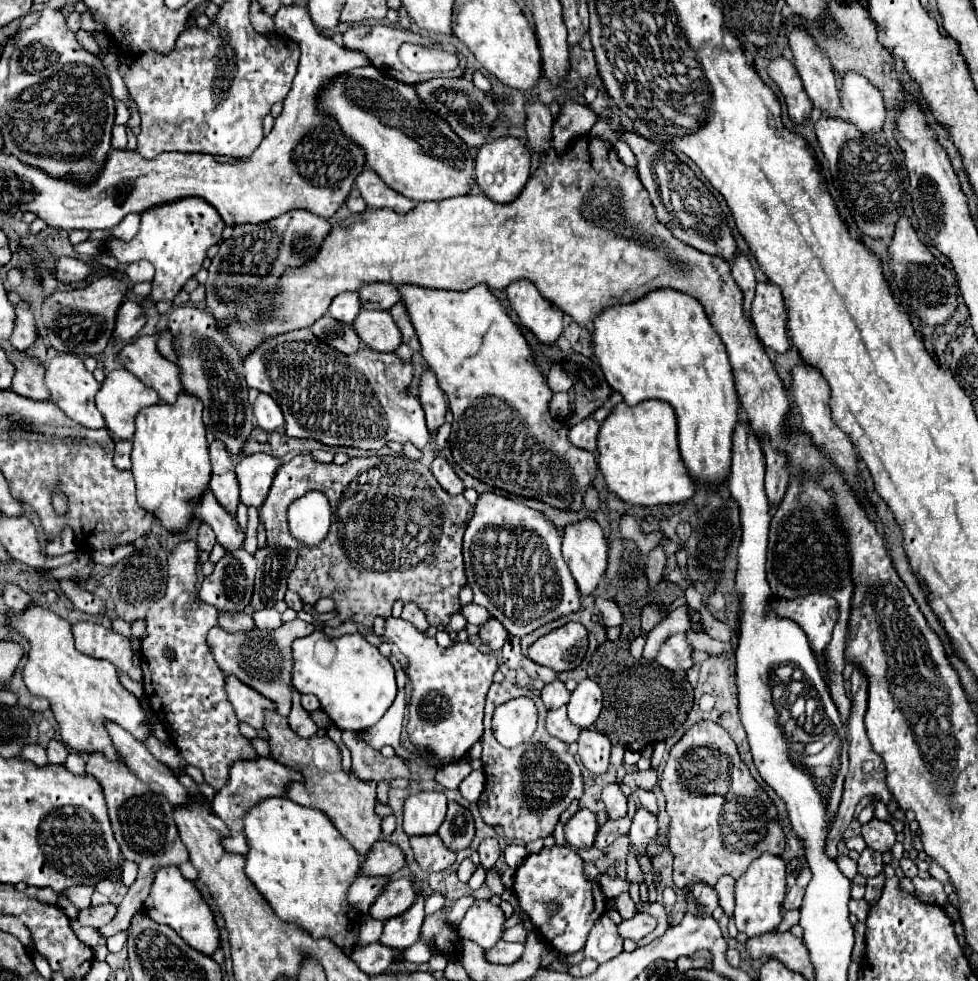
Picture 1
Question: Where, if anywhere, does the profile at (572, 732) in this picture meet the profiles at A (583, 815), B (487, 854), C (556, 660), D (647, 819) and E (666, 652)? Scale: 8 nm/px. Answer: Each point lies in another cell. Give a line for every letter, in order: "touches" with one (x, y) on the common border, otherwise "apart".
A: apart
B: apart
C: apart
D: apart
E: apart

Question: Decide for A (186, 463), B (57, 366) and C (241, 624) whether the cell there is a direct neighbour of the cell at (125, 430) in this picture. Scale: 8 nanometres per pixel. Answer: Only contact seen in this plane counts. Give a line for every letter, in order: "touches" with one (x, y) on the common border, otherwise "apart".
A: touches (136, 416)
B: touches (97, 407)
C: apart

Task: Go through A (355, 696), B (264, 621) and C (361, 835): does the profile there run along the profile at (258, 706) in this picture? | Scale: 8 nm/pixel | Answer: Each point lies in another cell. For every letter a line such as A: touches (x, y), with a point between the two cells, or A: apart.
A: apart
B: apart
C: touches (263, 715)

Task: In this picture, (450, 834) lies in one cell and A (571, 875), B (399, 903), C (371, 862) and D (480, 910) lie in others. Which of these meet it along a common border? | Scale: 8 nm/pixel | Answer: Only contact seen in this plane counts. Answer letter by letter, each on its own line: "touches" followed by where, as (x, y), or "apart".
A: apart
B: apart
C: apart
D: apart

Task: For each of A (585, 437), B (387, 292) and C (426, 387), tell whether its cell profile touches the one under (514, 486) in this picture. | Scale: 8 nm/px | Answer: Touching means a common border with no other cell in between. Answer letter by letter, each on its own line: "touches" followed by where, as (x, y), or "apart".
A: touches (576, 446)
B: touches (398, 293)
C: touches (439, 386)

